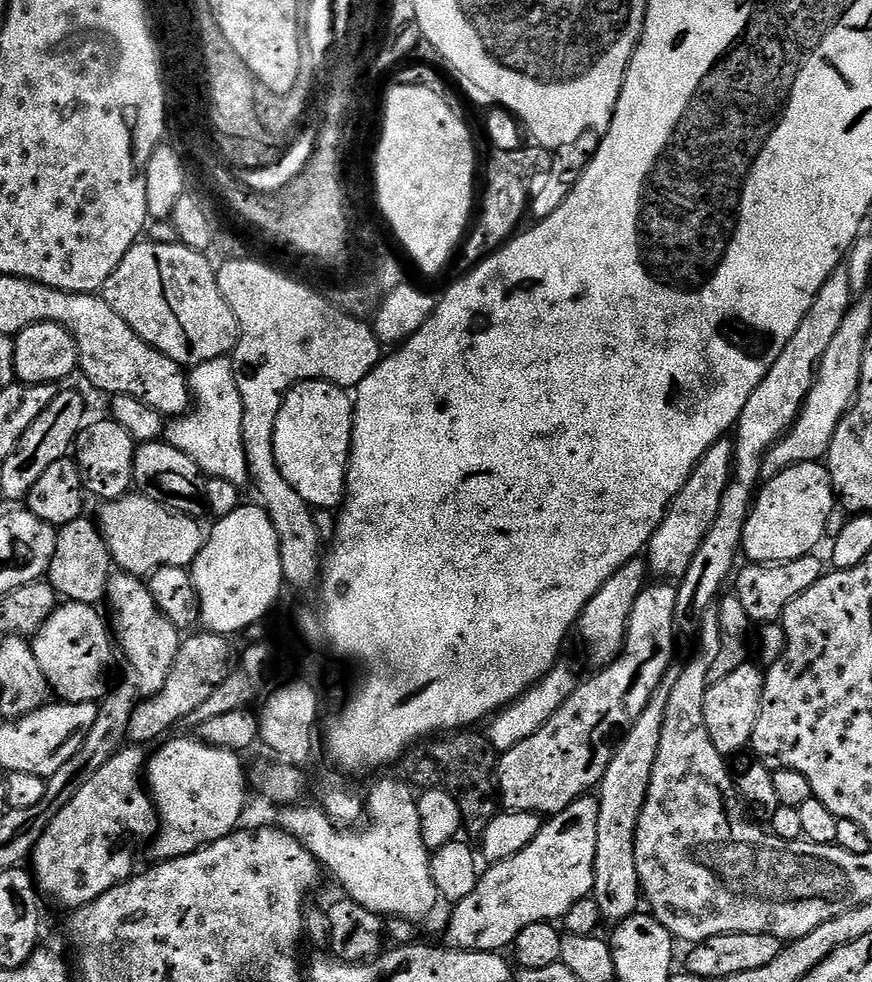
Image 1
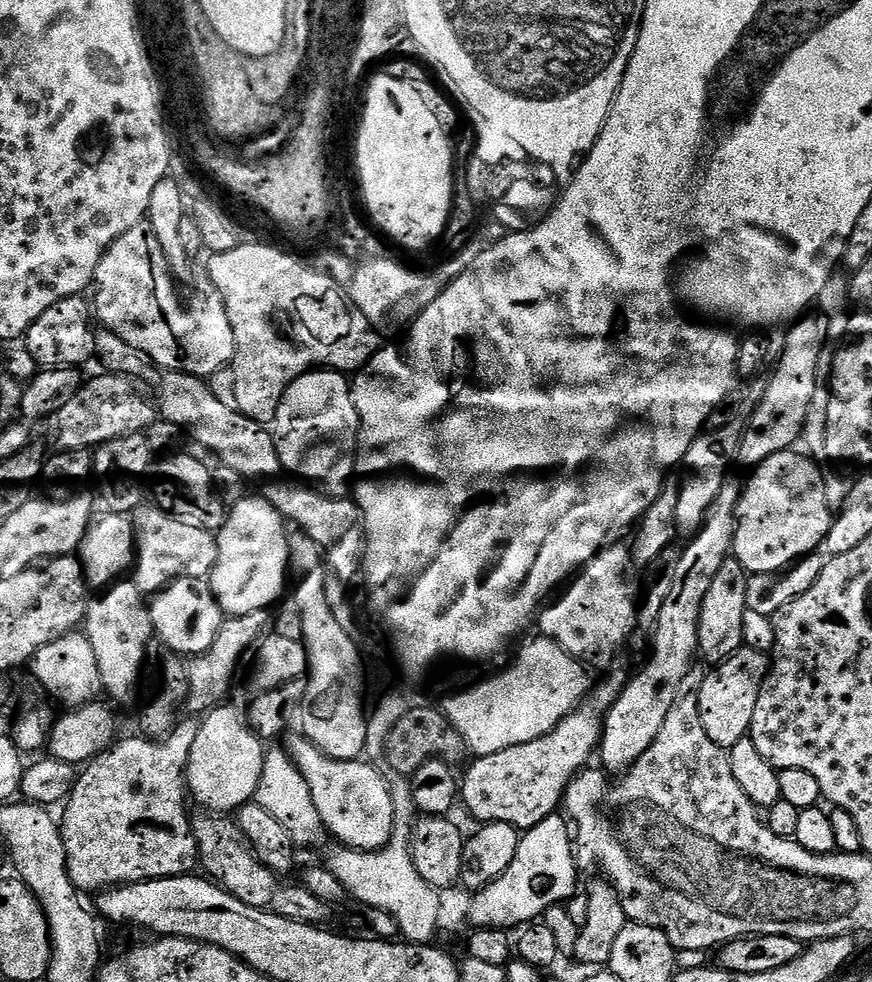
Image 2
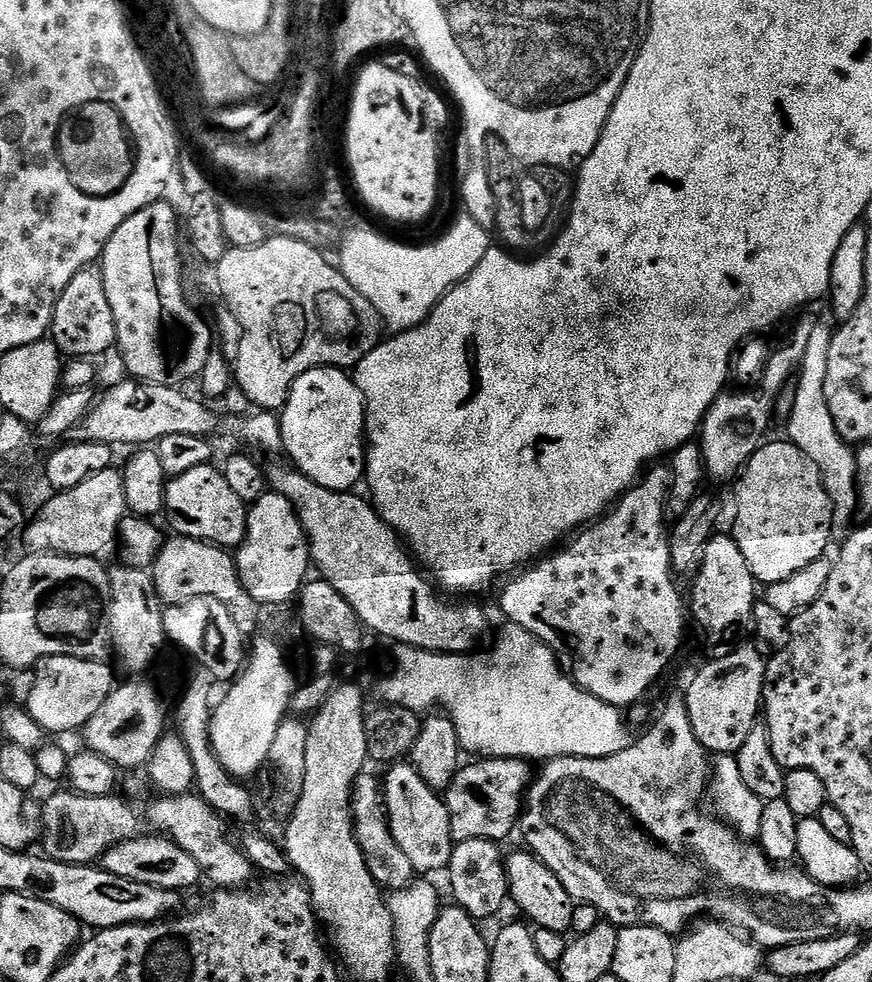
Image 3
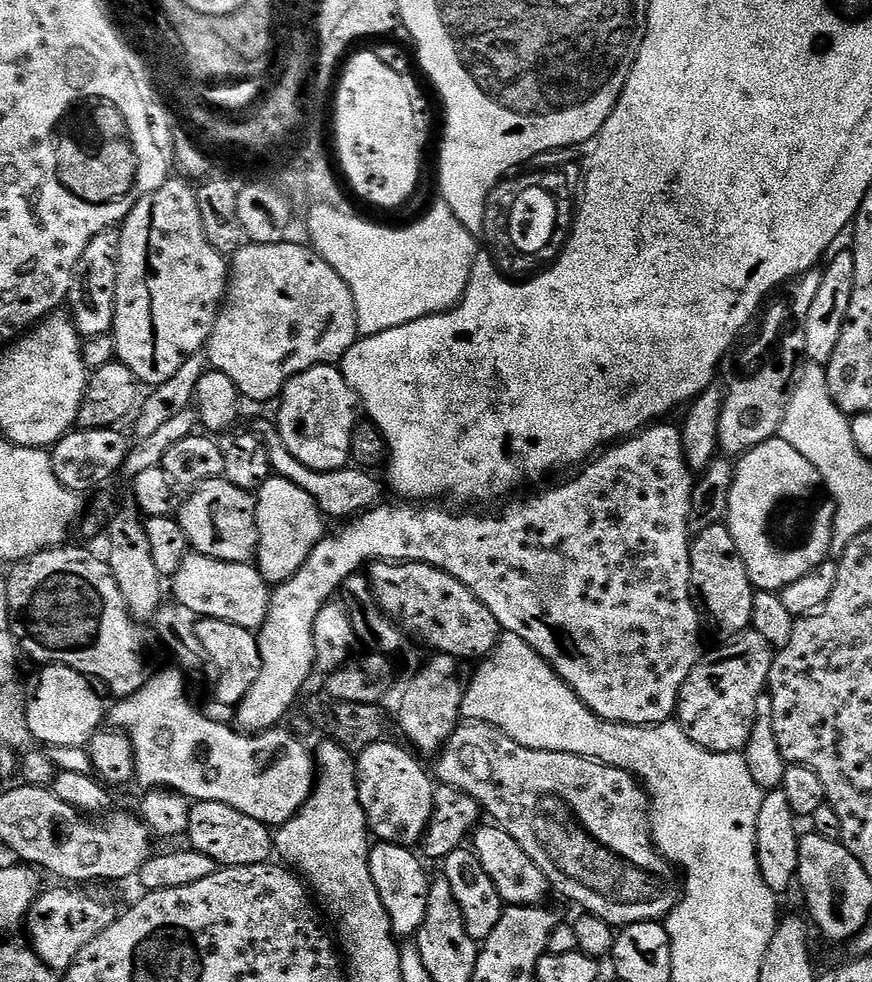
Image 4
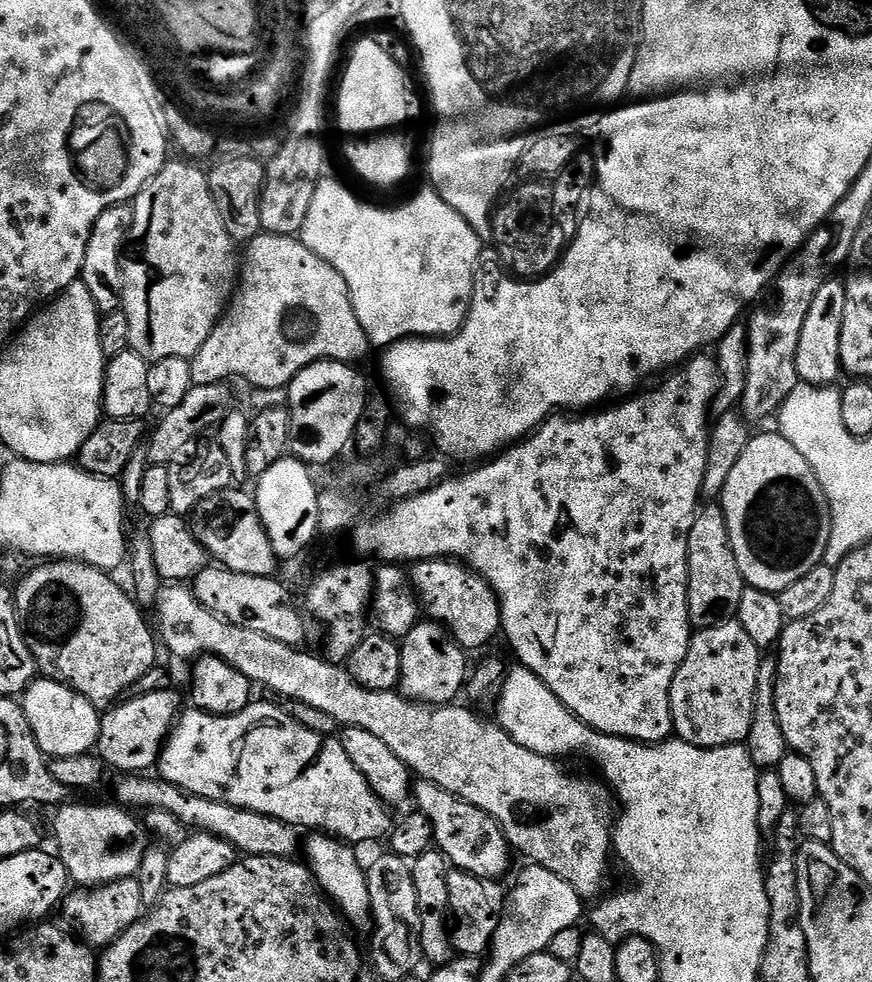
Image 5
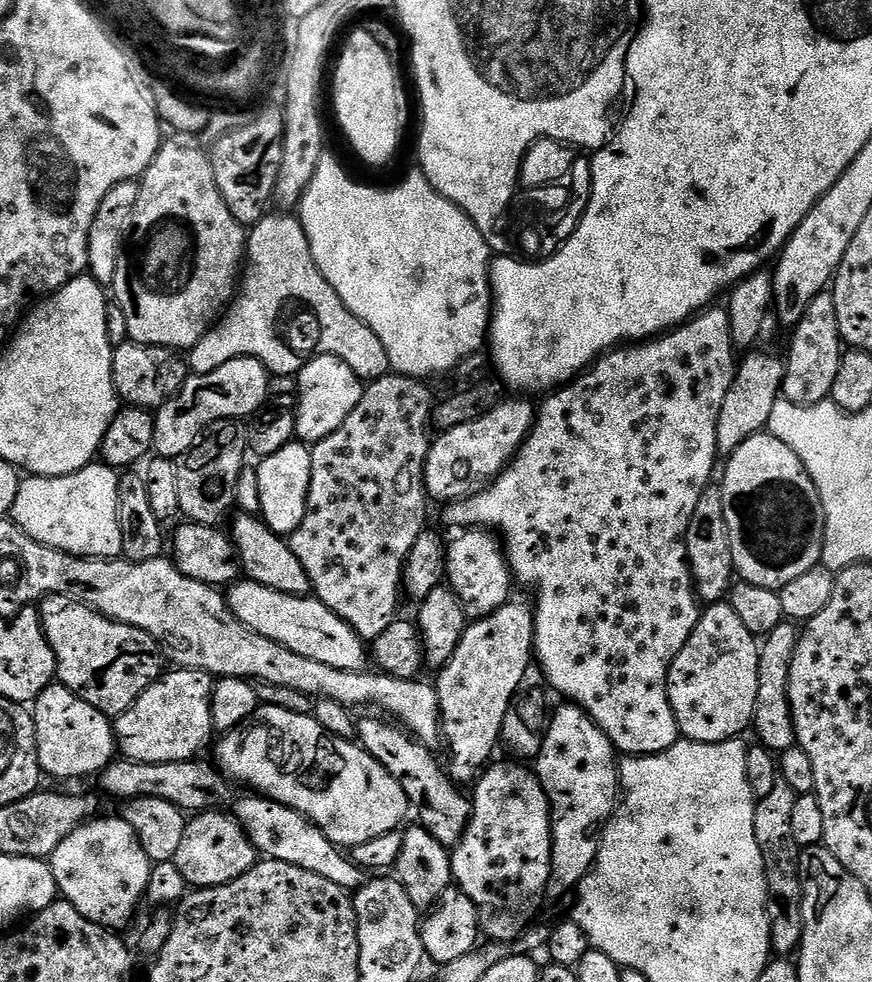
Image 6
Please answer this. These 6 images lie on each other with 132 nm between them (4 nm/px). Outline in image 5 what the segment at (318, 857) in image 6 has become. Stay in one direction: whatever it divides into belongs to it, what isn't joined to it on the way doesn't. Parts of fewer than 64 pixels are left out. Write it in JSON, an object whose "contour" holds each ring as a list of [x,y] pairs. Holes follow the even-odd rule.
{"contour":[[[124,774],[114,786],[115,801],[124,808],[152,811],[166,810],[174,814],[190,830],[204,831],[212,836],[220,836],[230,841],[239,853],[250,856],[293,857],[298,846],[299,833],[290,824],[284,824],[273,816],[246,811],[245,808],[232,807],[226,803],[214,802],[212,799],[192,795],[189,792],[166,783],[159,778],[142,774]]]}

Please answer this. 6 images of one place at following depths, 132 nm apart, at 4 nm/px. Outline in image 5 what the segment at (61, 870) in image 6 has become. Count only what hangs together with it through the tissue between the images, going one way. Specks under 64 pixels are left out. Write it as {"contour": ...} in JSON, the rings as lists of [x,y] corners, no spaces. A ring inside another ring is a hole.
{"contour":[[[65,802],[55,809],[56,817],[52,820],[52,832],[56,835],[56,844],[60,861],[66,866],[69,881],[73,885],[85,888],[99,888],[112,884],[115,880],[127,880],[135,877],[142,866],[142,858],[150,847],[150,836],[143,823],[135,820],[131,811],[110,804],[72,804]]]}

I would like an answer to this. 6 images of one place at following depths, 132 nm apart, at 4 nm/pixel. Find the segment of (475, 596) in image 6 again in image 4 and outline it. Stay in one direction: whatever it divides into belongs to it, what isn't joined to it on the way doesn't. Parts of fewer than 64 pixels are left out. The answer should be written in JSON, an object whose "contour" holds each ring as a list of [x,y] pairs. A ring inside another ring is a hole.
{"contour":[[[376,562],[371,565],[372,592],[401,632],[441,656],[483,658],[496,647],[502,629],[494,614],[450,574],[429,564]]]}

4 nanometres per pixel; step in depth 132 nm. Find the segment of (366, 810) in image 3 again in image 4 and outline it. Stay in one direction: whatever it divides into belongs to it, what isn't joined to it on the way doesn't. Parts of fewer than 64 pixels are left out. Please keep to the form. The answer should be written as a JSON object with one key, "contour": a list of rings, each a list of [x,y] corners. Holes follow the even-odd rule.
{"contour":[[[383,842],[373,843],[368,853],[370,878],[374,878],[374,886],[378,886],[378,898],[382,898],[382,906],[386,906],[386,914],[390,914],[392,934],[397,938],[415,937],[426,918],[430,875],[428,876],[427,870],[424,869],[425,861],[419,855],[416,857],[414,853],[412,848]]]}

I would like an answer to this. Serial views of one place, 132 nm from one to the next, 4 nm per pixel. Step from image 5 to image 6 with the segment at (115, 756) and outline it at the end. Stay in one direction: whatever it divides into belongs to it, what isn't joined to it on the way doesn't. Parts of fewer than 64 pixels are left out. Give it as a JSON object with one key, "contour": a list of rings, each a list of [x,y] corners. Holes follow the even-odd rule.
{"contour":[[[176,668],[165,671],[126,710],[115,717],[114,731],[119,755],[138,762],[182,762],[194,760],[204,747],[214,740],[212,727],[213,677],[196,668]]]}

